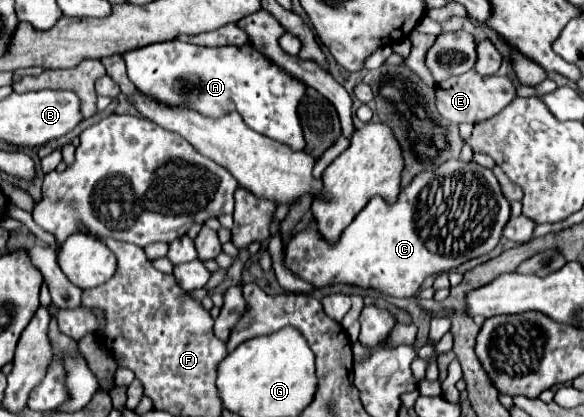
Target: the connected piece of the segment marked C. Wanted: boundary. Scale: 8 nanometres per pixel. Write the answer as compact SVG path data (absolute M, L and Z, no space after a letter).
M449 160L437 170L417 174L415 180L409 184L409 188L401 190L395 204L387 204L381 198L371 198L369 204L343 230L337 242L327 242L317 228L317 220L311 218L311 222L291 238L289 250L285 252L285 266L295 276L301 276L315 288L349 284L363 290L377 290L393 298L411 298L417 296L421 282L427 276L453 270L459 264L493 250L501 238L505 220L509 220L509 202L501 194L499 182L493 176L493 172L475 162L465 164Z

